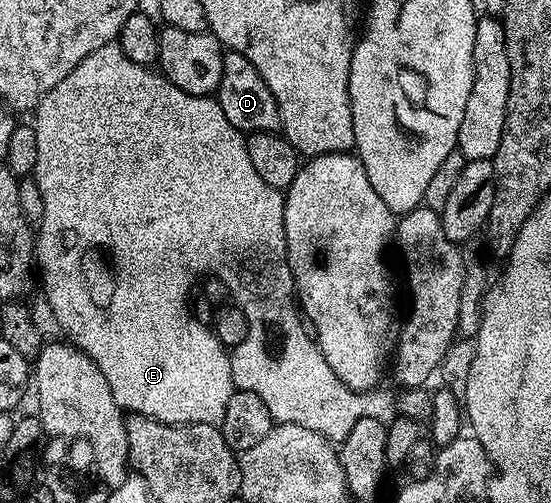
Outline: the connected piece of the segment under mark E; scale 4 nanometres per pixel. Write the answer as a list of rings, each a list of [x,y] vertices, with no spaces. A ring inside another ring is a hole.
[[[112,43],[81,59],[81,63],[77,63],[77,67],[73,67],[73,71],[69,71],[69,75],[65,75],[65,79],[57,83],[57,87],[53,87],[41,98],[33,116],[33,128],[37,135],[37,163],[33,179],[41,191],[43,203],[43,215],[37,225],[35,247],[41,289],[43,285],[47,305],[51,308],[56,323],[68,333],[66,336],[70,344],[76,345],[85,355],[89,355],[89,359],[93,359],[93,363],[97,363],[120,409],[128,414],[140,413],[143,417],[152,417],[155,421],[165,422],[167,425],[186,425],[193,422],[219,425],[224,419],[225,409],[234,390],[244,389],[253,391],[265,402],[265,407],[269,407],[272,422],[309,427],[309,431],[317,431],[332,443],[343,442],[353,425],[361,419],[379,419],[386,423],[395,420],[397,397],[394,392],[391,394],[389,390],[383,389],[384,387],[369,389],[358,394],[360,405],[351,405],[353,391],[345,387],[345,383],[341,383],[337,375],[333,375],[333,367],[324,365],[323,352],[301,316],[295,280],[287,262],[284,194],[269,187],[269,183],[265,183],[265,179],[257,175],[253,162],[249,159],[249,147],[243,130],[233,127],[233,123],[225,119],[225,111],[221,111],[214,96],[198,97],[181,91],[181,87],[168,81],[154,68],[130,61],[125,51],[121,51],[119,44]],[[204,275],[220,277],[229,287],[234,304],[242,307],[245,319],[249,319],[249,335],[245,335],[245,343],[230,350],[229,354],[226,346],[217,340],[214,330],[199,323],[191,308],[191,284],[194,283],[195,277],[202,278]]]

